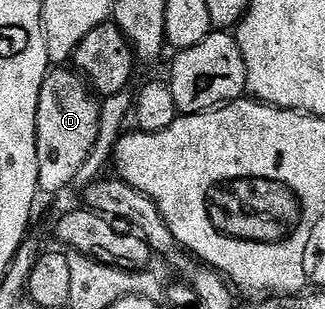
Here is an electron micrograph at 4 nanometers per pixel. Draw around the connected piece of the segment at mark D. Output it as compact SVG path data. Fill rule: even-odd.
M64 67L51 70L39 95L35 147L38 152L39 187L43 194L52 195L73 184L98 137L99 102L79 74L66 70Z

